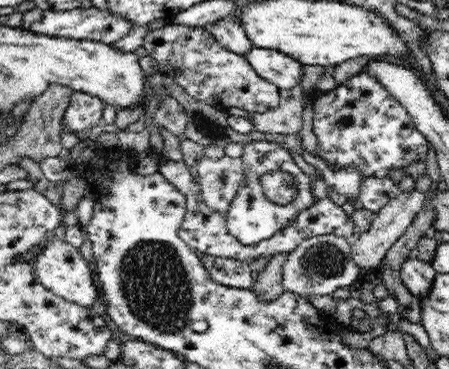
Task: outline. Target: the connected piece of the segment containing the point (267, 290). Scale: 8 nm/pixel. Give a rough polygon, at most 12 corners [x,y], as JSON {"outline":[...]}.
{"outline":[[286,254],[269,259],[251,288],[260,301],[276,300]]}

